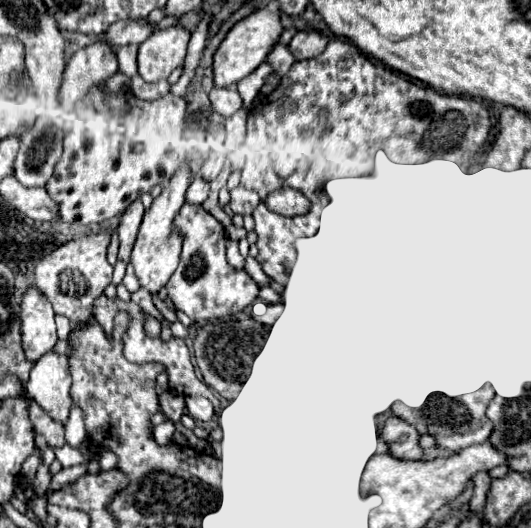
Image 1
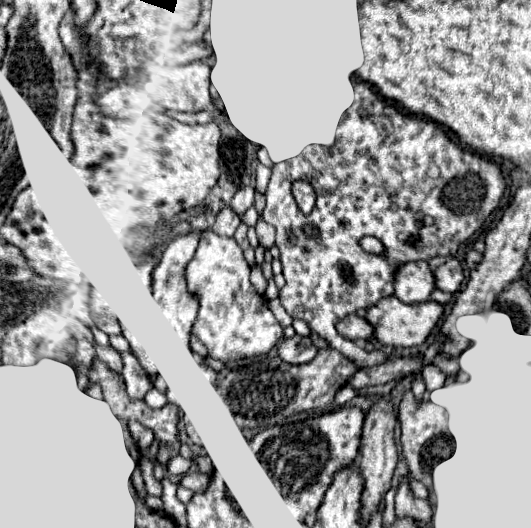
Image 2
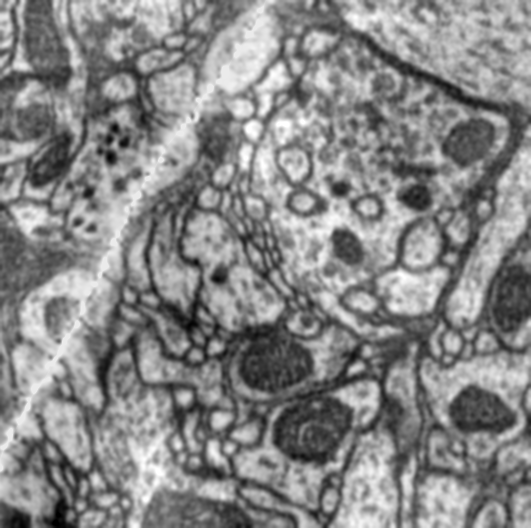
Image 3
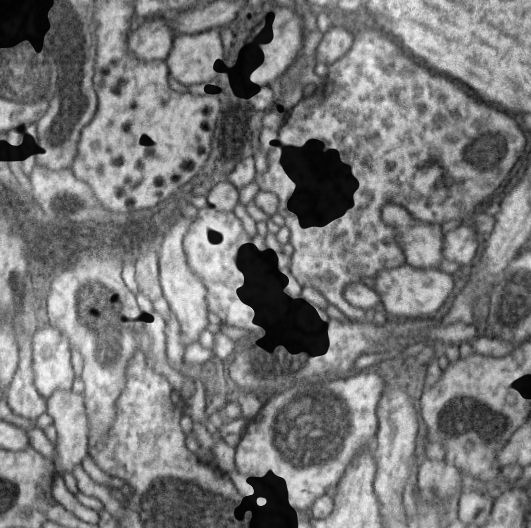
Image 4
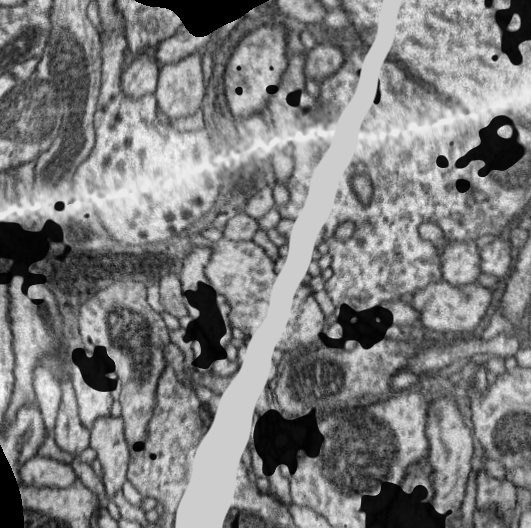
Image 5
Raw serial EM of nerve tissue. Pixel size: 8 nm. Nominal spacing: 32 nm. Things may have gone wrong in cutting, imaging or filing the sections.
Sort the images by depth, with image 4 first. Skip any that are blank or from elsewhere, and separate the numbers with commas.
4, 5, 2, 3, 1

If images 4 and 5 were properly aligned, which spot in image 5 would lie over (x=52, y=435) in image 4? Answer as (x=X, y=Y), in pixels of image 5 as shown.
(x=97, y=467)

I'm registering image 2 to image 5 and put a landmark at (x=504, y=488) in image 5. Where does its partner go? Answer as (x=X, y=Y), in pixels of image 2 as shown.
(x=421, y=510)

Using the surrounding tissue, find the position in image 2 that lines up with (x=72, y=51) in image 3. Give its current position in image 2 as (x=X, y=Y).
(x=58, y=72)

